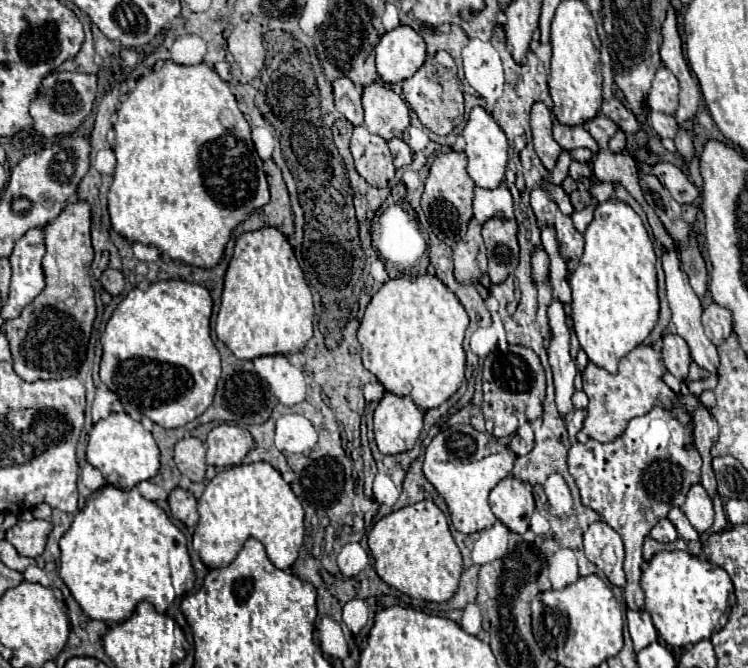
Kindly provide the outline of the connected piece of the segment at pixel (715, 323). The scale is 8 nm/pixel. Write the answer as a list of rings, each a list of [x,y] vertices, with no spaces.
[[[712,302],[710,306],[704,308],[702,322],[704,322],[708,338],[714,344],[720,344],[732,332],[732,312],[728,308],[716,304],[716,302]]]

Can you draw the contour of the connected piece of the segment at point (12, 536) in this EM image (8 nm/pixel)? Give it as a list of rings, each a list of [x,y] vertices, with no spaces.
[[[18,520],[12,528],[6,530],[6,540],[24,556],[36,558],[42,554],[52,524],[48,520]]]

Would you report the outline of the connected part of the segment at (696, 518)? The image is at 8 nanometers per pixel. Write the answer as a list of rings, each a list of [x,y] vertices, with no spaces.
[[[698,482],[690,488],[686,502],[682,504],[682,512],[686,514],[686,518],[690,520],[690,524],[702,534],[706,532],[712,522],[714,522],[714,508],[712,508],[712,500],[708,498],[704,486]]]

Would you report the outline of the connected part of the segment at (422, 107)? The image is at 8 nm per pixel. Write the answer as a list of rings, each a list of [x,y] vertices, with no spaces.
[[[444,50],[436,52],[434,56],[428,56],[426,62],[422,64],[422,68],[414,76],[410,76],[402,82],[402,92],[404,92],[404,98],[410,104],[410,108],[418,114],[420,122],[434,134],[446,136],[454,130],[456,124],[460,124],[460,120],[464,120],[462,82],[456,76],[456,64],[454,64],[452,56]]]

